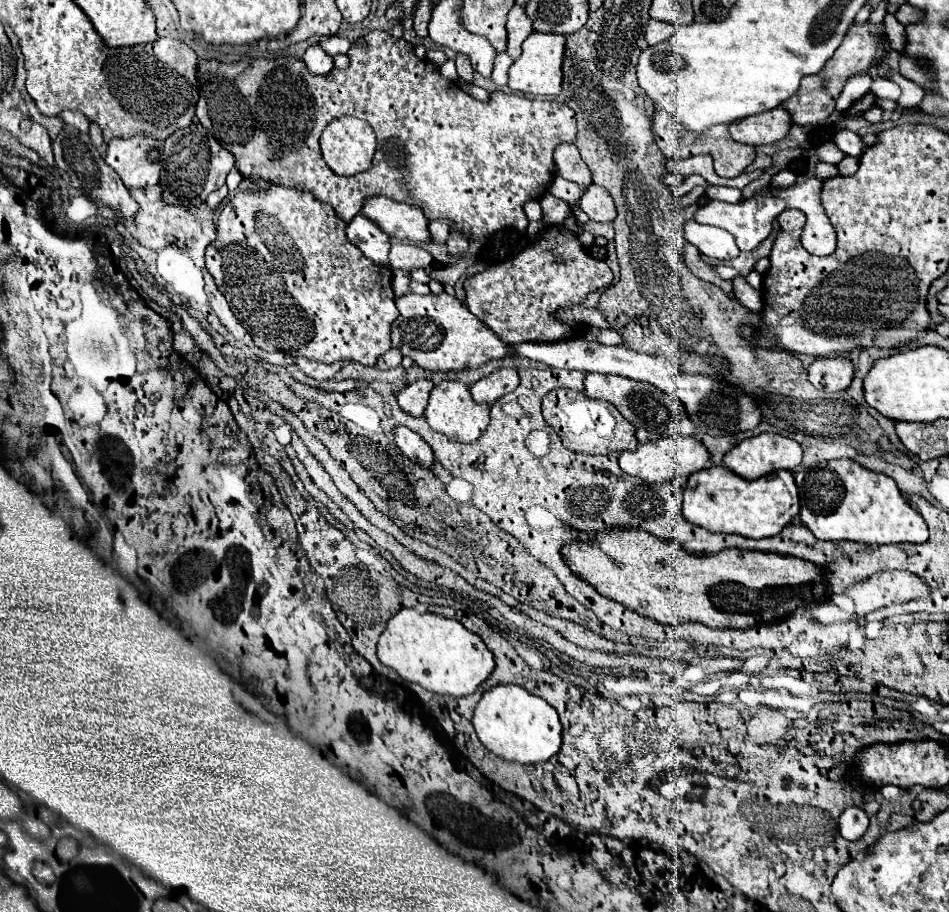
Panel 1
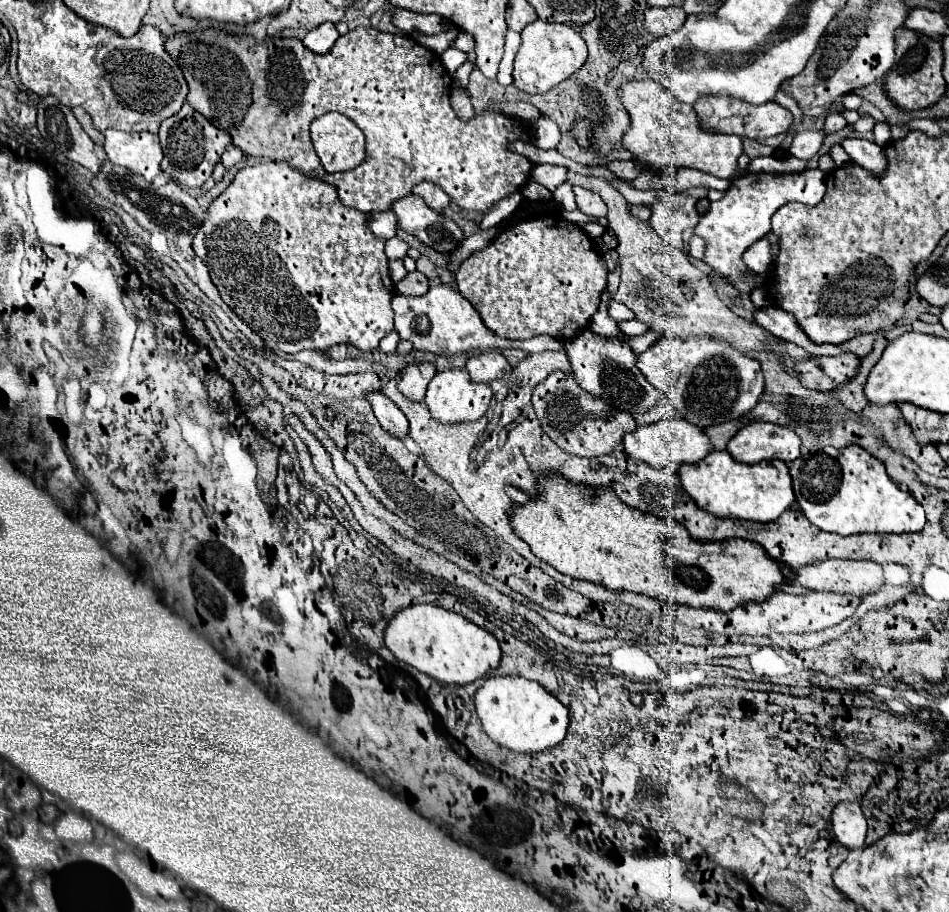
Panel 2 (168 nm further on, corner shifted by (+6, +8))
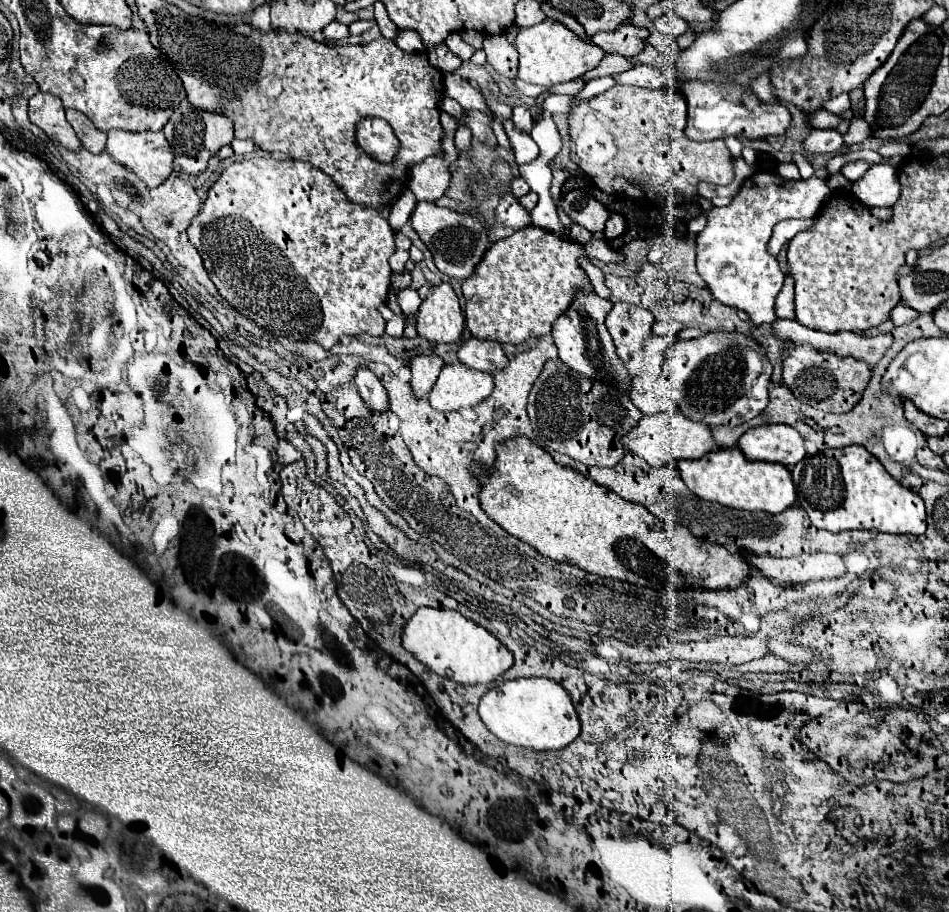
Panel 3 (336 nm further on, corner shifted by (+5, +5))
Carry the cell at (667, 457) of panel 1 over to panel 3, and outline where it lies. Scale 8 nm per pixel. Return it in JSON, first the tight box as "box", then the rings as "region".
{"box":[623,410,715,468],"region":[[[671,410],[655,416],[643,416],[637,422],[637,426],[631,432],[627,432],[627,436],[623,436],[623,446],[641,456],[653,468],[661,468],[667,464],[675,464],[679,460],[703,458],[715,448],[715,442],[707,424],[697,424],[685,418],[679,410]]]}

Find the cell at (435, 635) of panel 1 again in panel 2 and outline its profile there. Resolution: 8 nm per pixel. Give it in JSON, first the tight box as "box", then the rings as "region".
{"box":[386,605,502,685],"region":[[[412,605],[398,611],[386,629],[386,647],[398,661],[416,667],[440,683],[454,685],[468,685],[484,677],[494,671],[502,659],[500,643],[490,631],[474,625],[454,611],[434,605]]]}

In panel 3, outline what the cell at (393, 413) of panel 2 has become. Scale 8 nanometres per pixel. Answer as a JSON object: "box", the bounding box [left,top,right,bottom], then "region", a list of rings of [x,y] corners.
{"box":[355,368,389,414],"region":[[[359,368],[355,378],[357,378],[355,382],[357,382],[357,388],[359,388],[363,402],[367,406],[371,406],[375,412],[385,414],[389,410],[389,402],[387,402],[387,390],[379,382],[379,378],[367,368]]]}

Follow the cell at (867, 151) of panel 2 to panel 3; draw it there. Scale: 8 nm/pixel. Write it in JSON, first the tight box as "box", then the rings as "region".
{"box":[851,164,899,206],"region":[[[873,164],[869,170],[853,182],[851,192],[859,198],[861,204],[875,206],[893,206],[899,200],[899,180],[895,174],[895,166],[891,164]]]}

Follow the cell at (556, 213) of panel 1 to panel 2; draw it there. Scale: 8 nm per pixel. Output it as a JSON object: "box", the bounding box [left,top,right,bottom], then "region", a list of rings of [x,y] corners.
{"box":[522,181,552,201],"region":[[[528,181],[528,183],[522,187],[522,195],[524,195],[528,201],[548,201],[548,199],[552,197],[552,193],[550,193],[544,185],[540,185],[540,183],[536,183],[536,181]]]}

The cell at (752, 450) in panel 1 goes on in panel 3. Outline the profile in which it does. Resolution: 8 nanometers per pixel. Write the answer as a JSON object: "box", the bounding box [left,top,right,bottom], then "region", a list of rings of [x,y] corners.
{"box":[737,424,805,466],"region":[[[785,424],[749,428],[737,446],[747,460],[779,462],[783,466],[793,466],[805,456],[801,434]]]}

